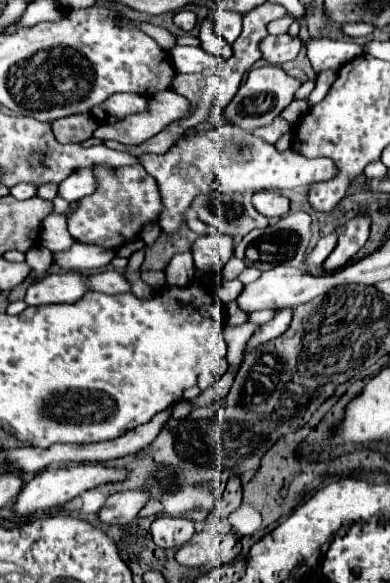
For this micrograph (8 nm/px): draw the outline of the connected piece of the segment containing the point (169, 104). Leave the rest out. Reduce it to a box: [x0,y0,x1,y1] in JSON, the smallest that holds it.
[95,91,187,145]

